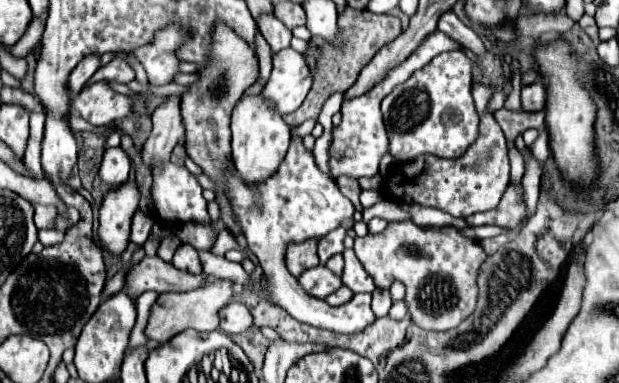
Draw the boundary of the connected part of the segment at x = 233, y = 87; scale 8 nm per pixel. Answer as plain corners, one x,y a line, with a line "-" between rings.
217,25
213,29
213,57
217,57
217,69
205,69
201,71
201,79
191,85
191,91
181,97
181,117
185,125
185,149
187,155
203,169
203,173
215,183
215,201
219,203
225,229
233,233
237,239
243,237
243,231
237,223
237,217
233,215
233,205
227,195
227,173
231,169
231,111
245,93
247,87
251,87
259,75
259,63
255,59
253,49
245,45
231,29
225,29
225,25

